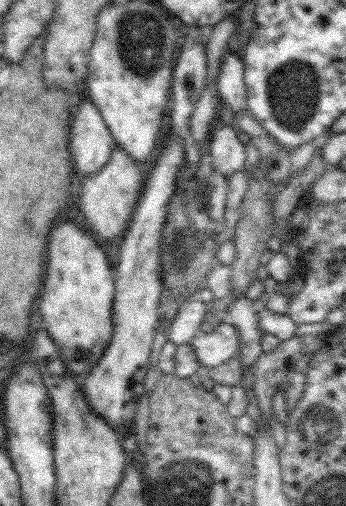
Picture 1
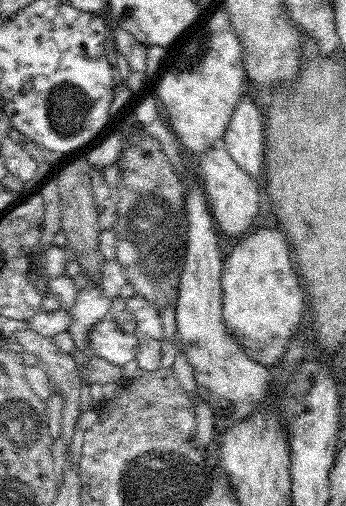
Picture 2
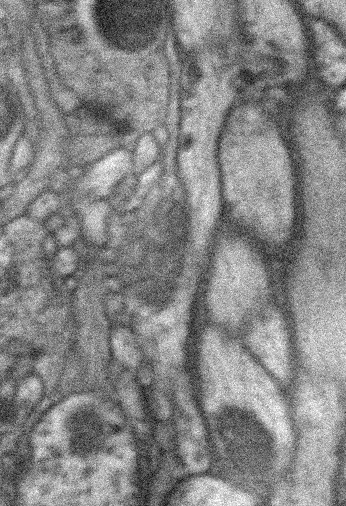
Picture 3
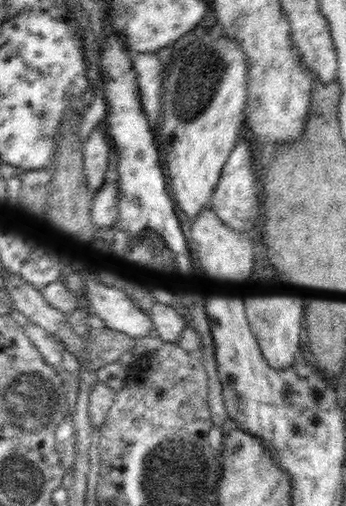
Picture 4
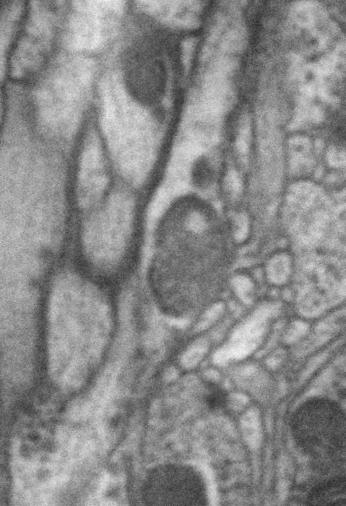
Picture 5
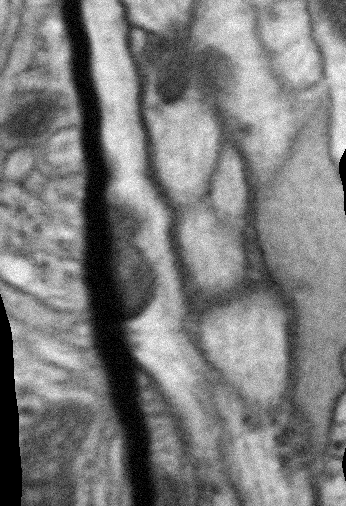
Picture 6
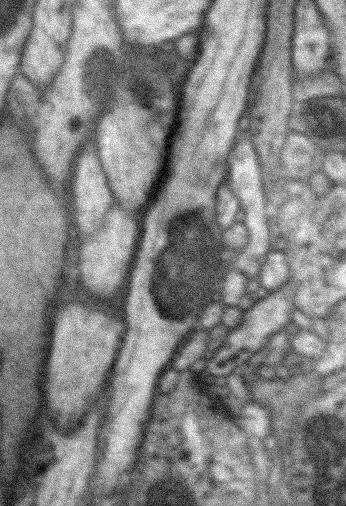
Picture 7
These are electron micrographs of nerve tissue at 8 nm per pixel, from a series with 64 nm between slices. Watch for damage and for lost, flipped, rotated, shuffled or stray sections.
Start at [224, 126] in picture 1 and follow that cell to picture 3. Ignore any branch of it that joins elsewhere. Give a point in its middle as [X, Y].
[126, 352]

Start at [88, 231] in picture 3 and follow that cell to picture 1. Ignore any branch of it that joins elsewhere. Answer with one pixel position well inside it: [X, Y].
[244, 312]

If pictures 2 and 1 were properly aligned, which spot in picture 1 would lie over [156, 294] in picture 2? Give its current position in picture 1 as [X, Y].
[181, 301]

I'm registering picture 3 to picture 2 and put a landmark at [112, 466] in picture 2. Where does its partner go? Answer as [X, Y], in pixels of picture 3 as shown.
[91, 46]

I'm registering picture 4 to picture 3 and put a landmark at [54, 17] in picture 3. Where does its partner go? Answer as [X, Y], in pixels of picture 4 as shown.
[106, 482]

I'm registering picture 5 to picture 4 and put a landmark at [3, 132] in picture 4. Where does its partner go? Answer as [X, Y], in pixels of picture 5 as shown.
[333, 99]

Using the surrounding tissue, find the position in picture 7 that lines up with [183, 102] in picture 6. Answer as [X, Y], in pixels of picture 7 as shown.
[131, 105]

